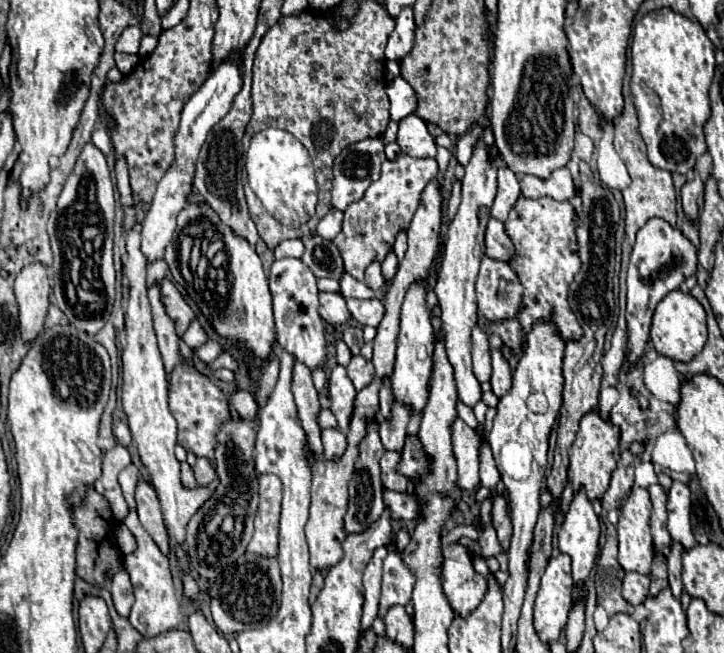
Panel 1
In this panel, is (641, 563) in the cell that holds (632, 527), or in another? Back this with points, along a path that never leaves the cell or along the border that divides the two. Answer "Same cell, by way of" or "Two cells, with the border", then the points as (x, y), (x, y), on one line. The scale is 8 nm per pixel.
Same cell, by way of (634, 546)

